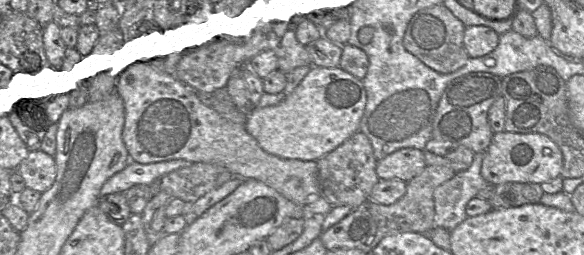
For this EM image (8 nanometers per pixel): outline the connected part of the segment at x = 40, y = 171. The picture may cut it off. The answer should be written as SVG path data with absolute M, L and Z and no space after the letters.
M41 149L29 150L17 170L24 180L25 187L40 193L48 190L56 177L54 157Z

